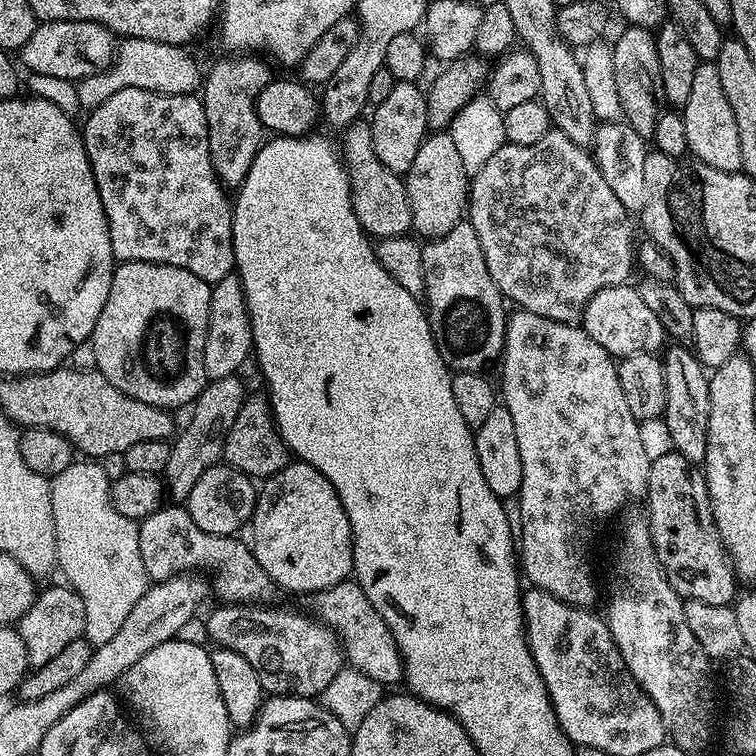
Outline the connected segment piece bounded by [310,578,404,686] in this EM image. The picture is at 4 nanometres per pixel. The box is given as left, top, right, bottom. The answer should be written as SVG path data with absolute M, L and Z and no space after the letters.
M349 578L338 582L338 586L311 593L310 600L311 615L340 637L340 645L344 647L344 659L351 667L366 674L366 678L374 678L385 686L396 683L399 685L403 681L404 663L394 642L394 634L390 634L382 614L378 614L378 610L370 606L370 598L366 598L362 586L355 579Z

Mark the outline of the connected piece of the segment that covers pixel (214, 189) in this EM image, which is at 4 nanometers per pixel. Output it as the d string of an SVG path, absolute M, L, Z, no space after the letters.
M136 88L120 90L102 102L100 106L87 113L88 121L82 124L82 135L86 154L90 158L90 166L94 174L94 182L100 191L102 206L106 214L106 222L110 230L110 246L113 257L117 261L133 260L134 262L150 262L151 264L169 264L182 270L190 270L206 283L217 284L222 278L233 275L236 259L232 245L232 206L233 201L223 184L216 176L214 166L210 162L210 142L206 130L206 110L203 99L199 95L168 96L164 92L151 92Z

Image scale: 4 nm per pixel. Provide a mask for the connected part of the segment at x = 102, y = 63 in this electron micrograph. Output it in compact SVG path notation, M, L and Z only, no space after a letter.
M45 20L37 23L34 34L18 50L19 63L25 64L29 73L48 74L51 77L64 78L79 82L88 76L104 73L113 65L117 57L118 40L114 33L98 22L85 20Z

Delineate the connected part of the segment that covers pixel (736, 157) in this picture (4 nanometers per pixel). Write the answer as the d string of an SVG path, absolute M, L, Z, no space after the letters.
M702 62L698 70L694 70L694 83L690 89L690 98L686 98L682 115L686 122L689 153L693 157L696 155L703 167L723 172L741 171L742 149L738 142L738 122L734 118L734 110L730 110L726 93L722 91L722 82L718 78L715 63Z

